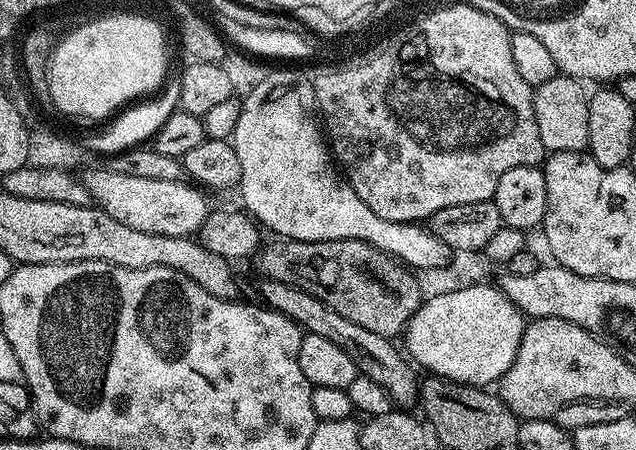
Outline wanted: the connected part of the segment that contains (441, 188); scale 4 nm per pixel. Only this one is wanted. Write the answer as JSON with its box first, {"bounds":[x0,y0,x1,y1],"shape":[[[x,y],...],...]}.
{"bounds":[312,31,547,223],"shape":[[[489,31],[476,32],[476,34],[429,34],[429,44],[433,46],[437,66],[445,74],[451,74],[451,76],[455,74],[455,76],[459,76],[461,82],[469,82],[469,90],[471,88],[483,90],[483,92],[475,92],[475,90],[463,92],[463,84],[455,86],[453,96],[457,94],[457,102],[461,102],[461,106],[457,106],[459,108],[457,120],[455,118],[445,120],[445,90],[441,90],[441,86],[437,86],[437,94],[433,94],[433,90],[401,90],[401,86],[405,86],[405,79],[393,78],[393,74],[389,74],[389,58],[385,58],[385,62],[373,62],[373,66],[361,66],[361,70],[342,70],[341,74],[327,74],[318,69],[312,75],[317,109],[323,119],[323,129],[327,135],[331,153],[351,184],[351,188],[355,188],[359,200],[363,200],[363,204],[367,204],[367,208],[371,208],[371,212],[375,212],[375,216],[379,216],[383,220],[424,223],[426,220],[432,219],[435,212],[439,212],[443,208],[451,208],[455,204],[488,202],[492,199],[495,188],[499,184],[499,176],[503,176],[503,172],[520,166],[541,166],[547,154],[543,148],[543,140],[539,140],[539,124],[535,124],[534,89],[516,71],[515,60],[512,59],[511,53],[510,34],[491,34]]]}

